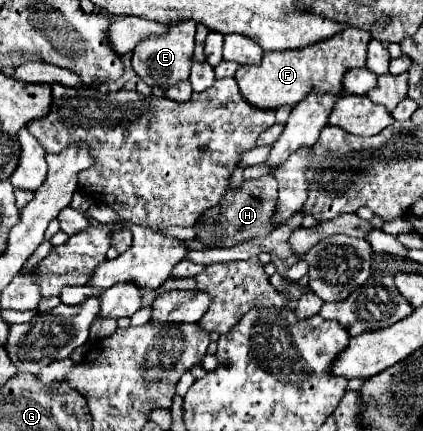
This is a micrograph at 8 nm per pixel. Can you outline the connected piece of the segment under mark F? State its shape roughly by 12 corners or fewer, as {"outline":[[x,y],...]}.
{"outline":[[370,31],[264,51],[234,77],[254,107],[338,93],[364,67]]}

